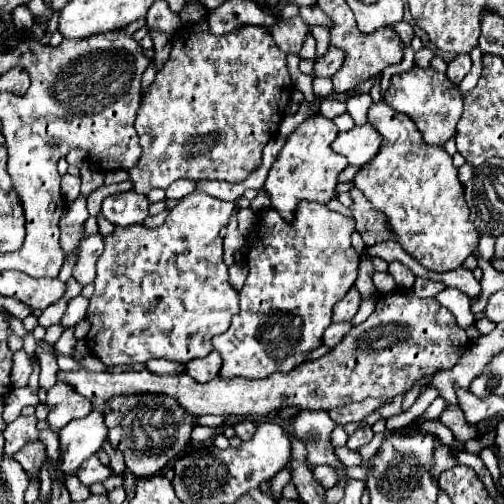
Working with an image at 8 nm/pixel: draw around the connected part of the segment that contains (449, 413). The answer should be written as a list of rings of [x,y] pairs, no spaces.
[[[448,405],[448,407],[444,409],[444,413],[440,415],[440,421],[442,421],[442,423],[454,433],[454,437],[460,441],[460,445],[458,445],[456,449],[462,449],[462,443],[464,443],[464,441],[468,441],[468,439],[476,437],[476,433],[480,433],[480,429],[468,425],[462,409],[458,409],[458,407],[454,407],[454,405]]]

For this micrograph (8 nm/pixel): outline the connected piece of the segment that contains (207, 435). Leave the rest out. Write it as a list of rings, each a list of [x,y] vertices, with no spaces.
[[[196,426],[193,428],[191,440],[201,443],[208,441],[214,434],[214,429],[207,426]]]

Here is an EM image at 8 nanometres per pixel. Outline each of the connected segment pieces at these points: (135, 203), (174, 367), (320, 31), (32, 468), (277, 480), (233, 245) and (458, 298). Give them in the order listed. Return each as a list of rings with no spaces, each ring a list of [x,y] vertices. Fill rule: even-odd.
[[[134,191],[106,197],[102,203],[102,213],[114,225],[142,223],[148,217],[148,197]]]
[[[151,359],[146,363],[148,370],[159,375],[174,375],[174,373],[184,373],[184,364],[168,361],[165,359]]]
[[[322,25],[312,27],[312,35],[314,35],[314,37],[316,37],[316,41],[318,41],[318,53],[316,53],[316,59],[318,59],[318,57],[322,57],[322,55],[324,55],[324,51],[328,49],[330,35],[328,35],[328,29],[326,29],[326,27],[322,27]]]
[[[36,441],[36,443],[30,443],[30,445],[22,447],[20,453],[14,455],[14,459],[24,467],[24,471],[30,477],[38,477],[38,465],[42,465],[42,453],[44,451],[46,451],[44,443]]]
[[[282,469],[280,473],[276,473],[274,477],[272,477],[272,481],[270,481],[270,485],[268,485],[268,491],[270,491],[270,495],[274,497],[274,499],[280,499],[280,495],[282,495],[282,489],[284,489],[284,485],[290,481],[290,469]]]
[[[235,207],[230,217],[230,223],[228,223],[228,235],[224,237],[224,263],[231,266],[234,263],[234,253],[240,251],[240,247],[246,243],[244,241],[244,235],[238,231],[238,219],[237,214],[240,208]]]
[[[446,287],[444,291],[440,291],[436,295],[436,301],[454,313],[456,323],[463,329],[466,329],[475,322],[475,318],[470,311],[468,295],[462,293],[460,289]]]

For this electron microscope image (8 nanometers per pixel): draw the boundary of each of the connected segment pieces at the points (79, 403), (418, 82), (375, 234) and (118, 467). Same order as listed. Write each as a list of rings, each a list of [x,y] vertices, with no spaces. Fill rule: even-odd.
[[[56,381],[52,389],[48,389],[46,403],[50,407],[48,423],[52,431],[60,431],[72,419],[86,417],[92,411],[92,401],[76,393],[76,389],[64,381]]]
[[[414,65],[406,73],[392,75],[390,89],[386,91],[386,103],[396,111],[412,117],[422,137],[430,145],[444,145],[456,133],[456,123],[462,115],[462,97],[458,93],[458,87],[446,77],[446,73],[438,73],[432,67],[422,69]]]
[[[358,187],[350,189],[350,197],[352,197],[350,209],[352,209],[352,217],[356,219],[356,231],[362,235],[368,247],[386,239],[394,239],[390,227],[386,225],[386,217],[382,217],[382,213],[372,209],[372,205],[366,201],[366,197]]]
[[[108,441],[102,445],[102,451],[104,451],[104,453],[108,453],[108,457],[110,457],[110,467],[112,467],[112,473],[122,475],[122,473],[124,473],[124,469],[126,469],[126,465],[124,465],[124,457],[122,457],[122,451],[114,449]]]

